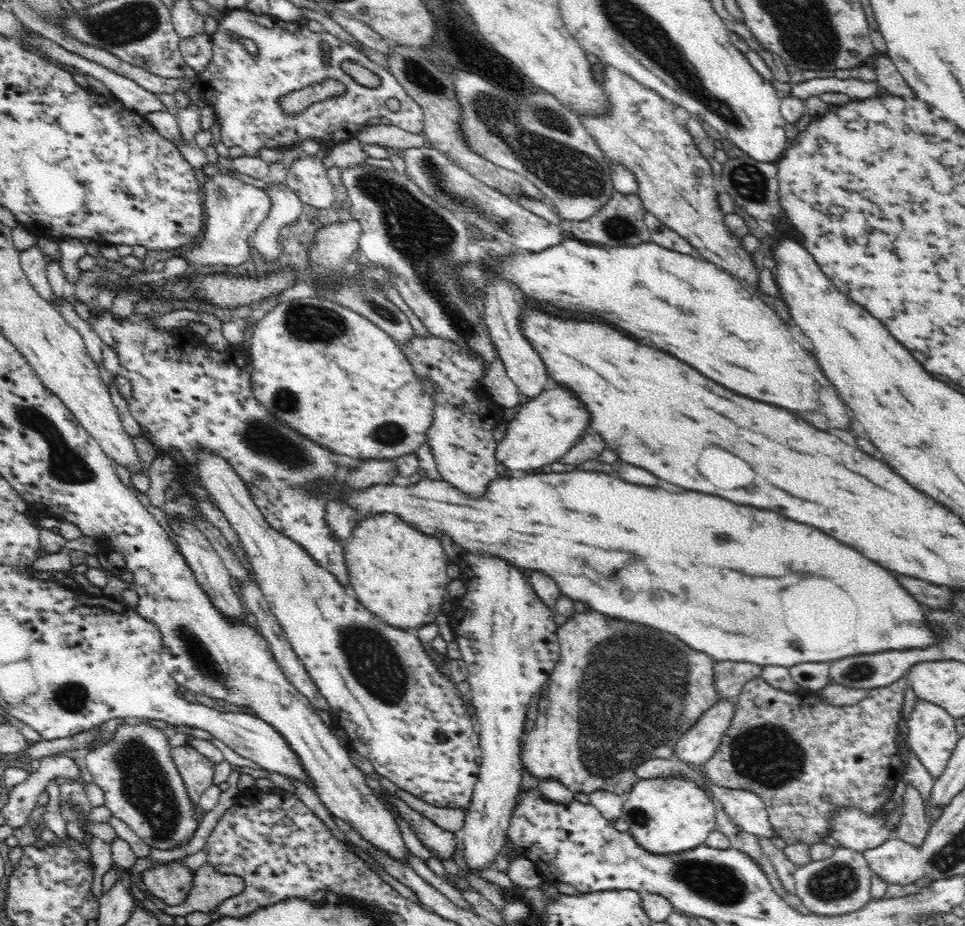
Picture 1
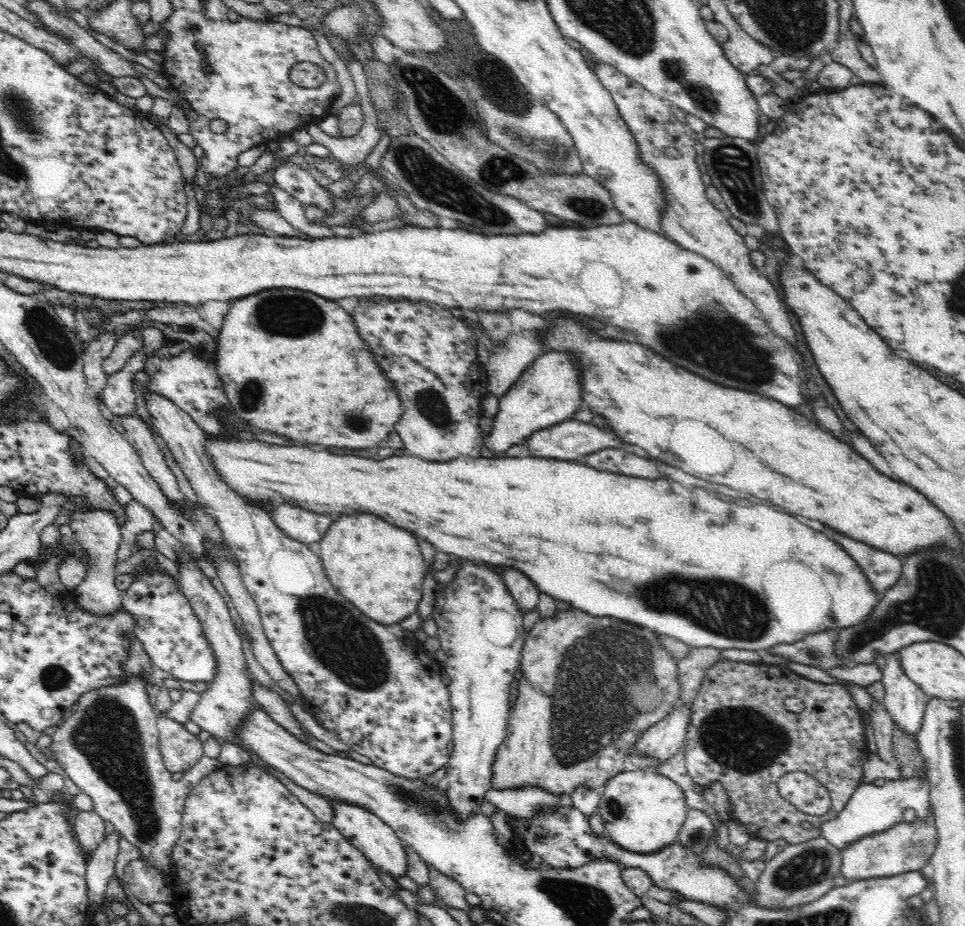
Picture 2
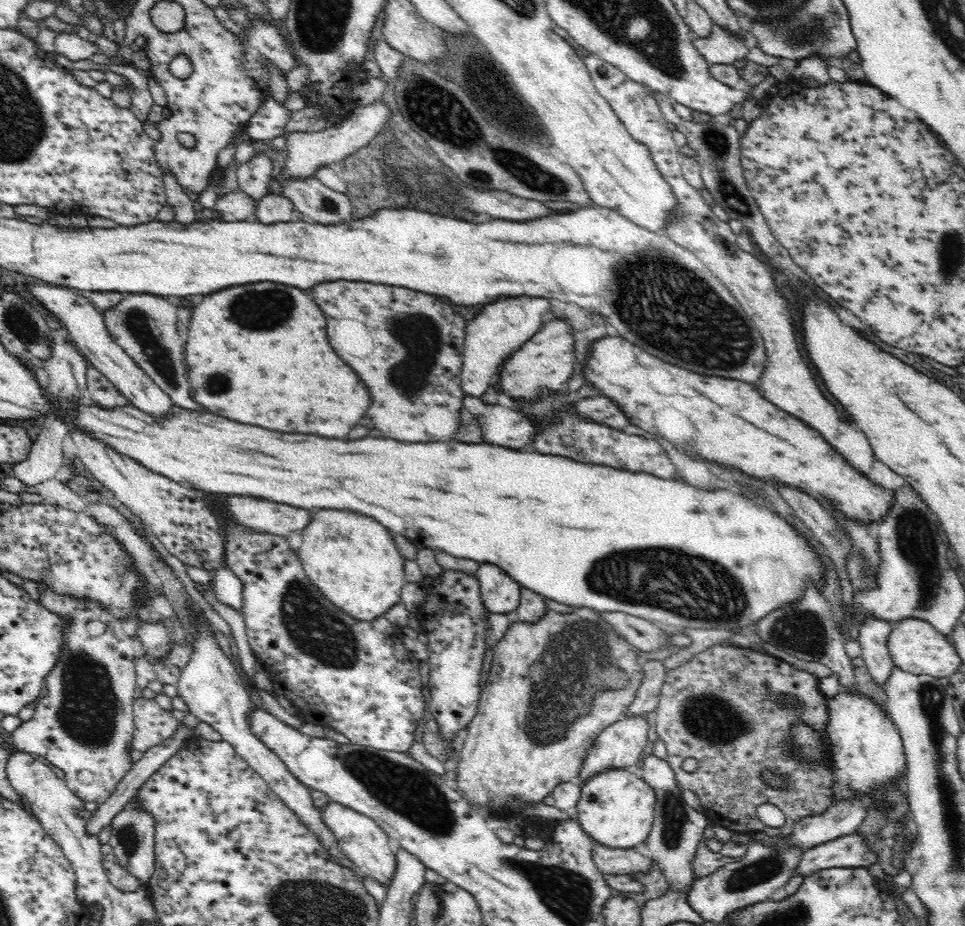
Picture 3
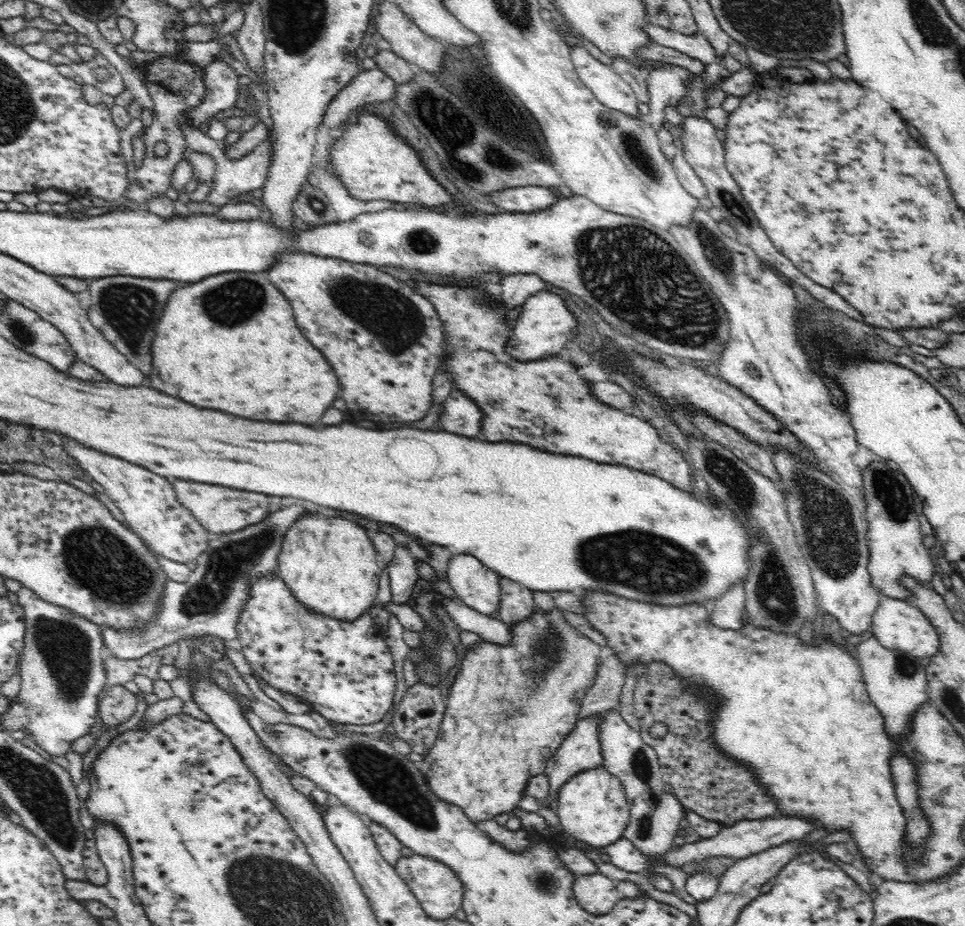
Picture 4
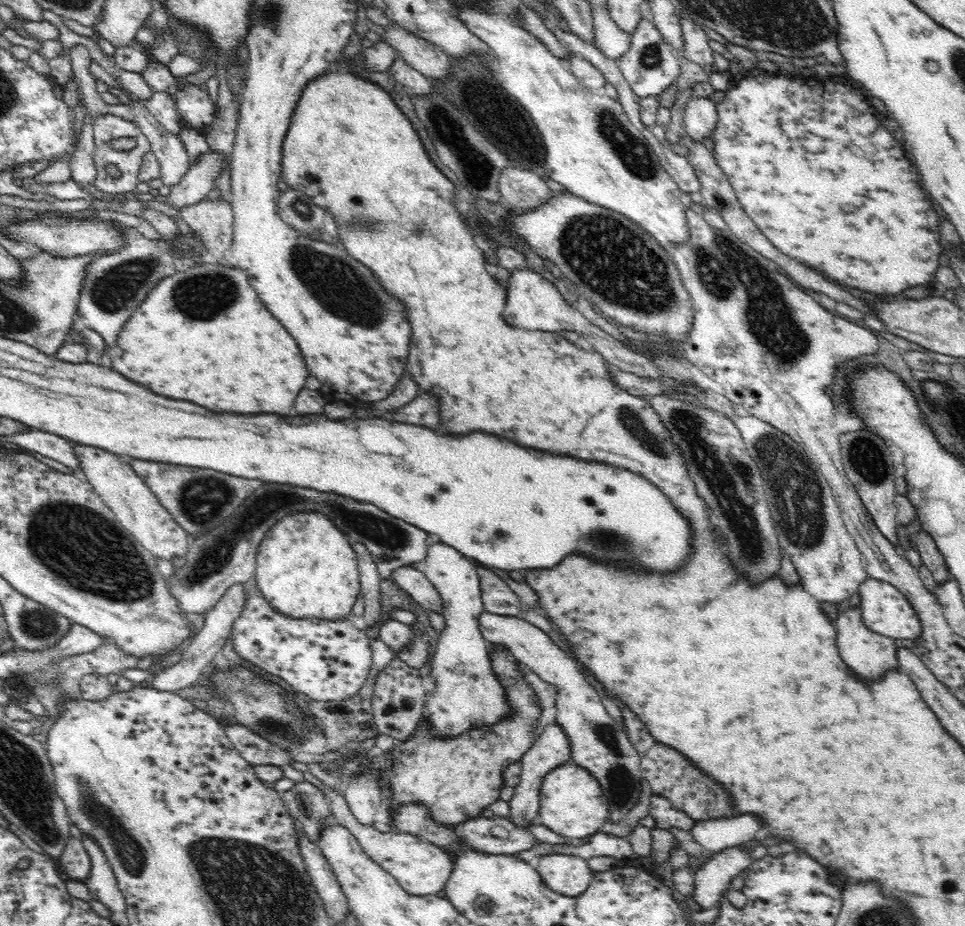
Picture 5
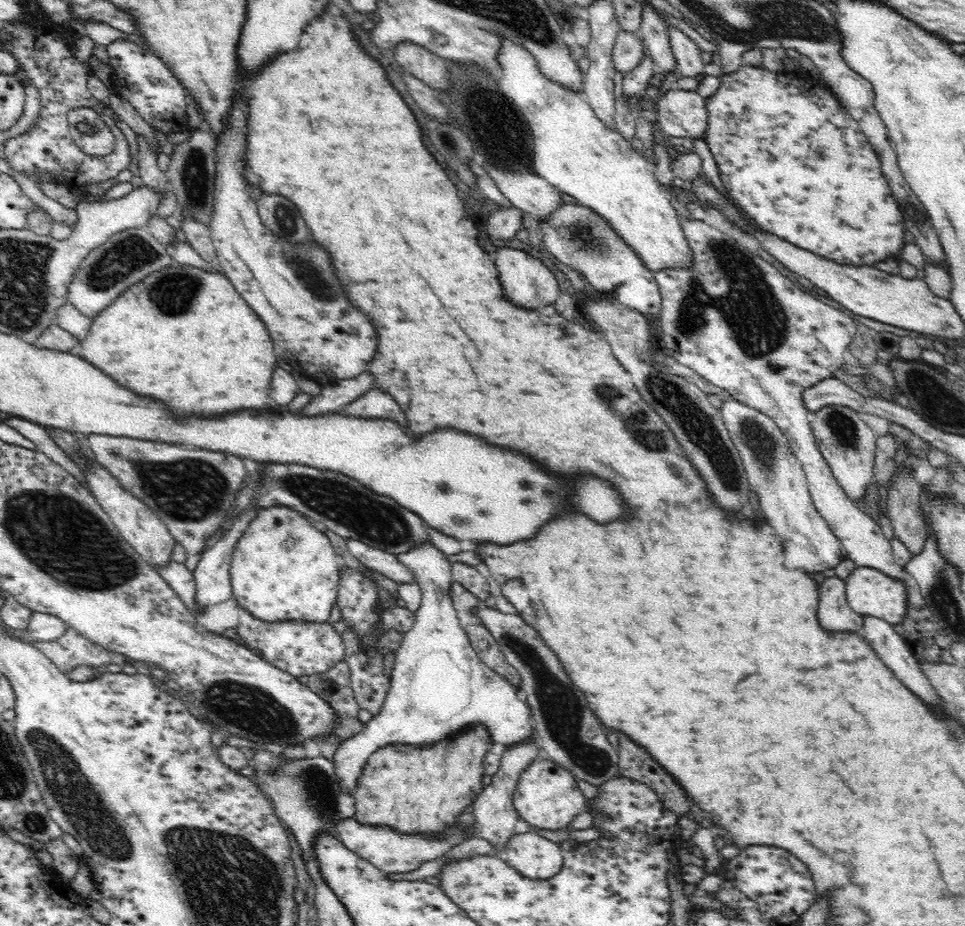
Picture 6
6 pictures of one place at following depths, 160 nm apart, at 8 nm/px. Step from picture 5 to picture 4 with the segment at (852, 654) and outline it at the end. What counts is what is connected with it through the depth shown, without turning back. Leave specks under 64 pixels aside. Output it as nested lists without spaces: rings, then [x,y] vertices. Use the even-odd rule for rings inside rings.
[[[874,636],[861,640],[853,651],[857,654],[868,695],[886,720],[888,732],[896,732],[896,736],[900,736],[900,732],[904,732],[904,724],[908,724],[908,716],[917,712],[916,704],[924,705],[924,700],[933,704],[928,692],[928,675],[924,666],[926,660],[904,652],[888,650]]]

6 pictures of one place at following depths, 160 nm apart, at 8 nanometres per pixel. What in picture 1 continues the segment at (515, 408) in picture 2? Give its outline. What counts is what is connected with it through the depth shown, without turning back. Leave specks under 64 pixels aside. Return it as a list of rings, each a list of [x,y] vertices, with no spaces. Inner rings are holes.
[[[552,380],[552,386],[549,389],[546,389],[535,399],[525,398],[524,404],[517,408],[514,417],[509,420],[506,437],[497,444],[496,458],[504,468],[507,468],[508,472],[512,473],[540,472],[541,468],[554,464],[554,462],[560,466],[559,461],[587,433],[590,421],[591,416],[588,409],[578,401],[578,398],[574,397],[568,389],[564,389],[562,385]]]

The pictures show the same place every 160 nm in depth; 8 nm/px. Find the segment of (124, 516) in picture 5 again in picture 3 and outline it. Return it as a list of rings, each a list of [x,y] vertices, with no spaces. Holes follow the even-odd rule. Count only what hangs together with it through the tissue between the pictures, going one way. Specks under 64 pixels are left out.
[[[72,434],[75,441],[76,460],[84,464],[84,472],[92,472],[104,488],[108,488],[108,496],[116,504],[124,504],[140,524],[144,524],[144,532],[184,564],[214,572],[225,564],[225,538],[222,537],[222,521],[214,510],[209,510],[206,501],[195,489],[181,485],[158,473],[150,472],[137,460],[121,455],[115,448],[111,450],[102,446],[84,434]]]

